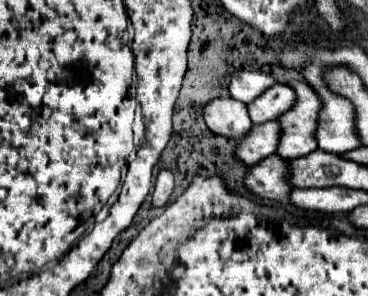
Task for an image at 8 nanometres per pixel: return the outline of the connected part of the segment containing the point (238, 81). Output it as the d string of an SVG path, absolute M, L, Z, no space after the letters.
M241 70L241 72L233 74L229 92L231 92L231 96L235 96L235 100L251 104L255 98L259 98L259 94L267 92L273 84L275 84L275 78L271 78L269 74Z

